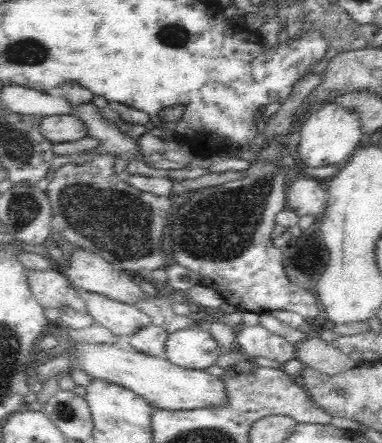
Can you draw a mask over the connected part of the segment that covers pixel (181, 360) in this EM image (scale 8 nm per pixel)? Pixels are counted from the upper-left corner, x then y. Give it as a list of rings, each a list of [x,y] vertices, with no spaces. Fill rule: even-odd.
[[[187,324],[182,330],[169,333],[163,356],[173,366],[184,370],[202,370],[218,359],[218,345],[208,328]]]

